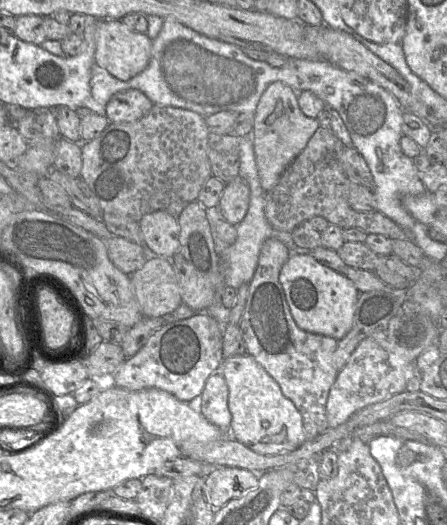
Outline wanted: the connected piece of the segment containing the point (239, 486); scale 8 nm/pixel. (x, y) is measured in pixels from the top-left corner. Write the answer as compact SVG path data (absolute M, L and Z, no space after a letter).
M215 467L205 477L206 495L215 509L226 505L258 485L259 475L238 467Z

